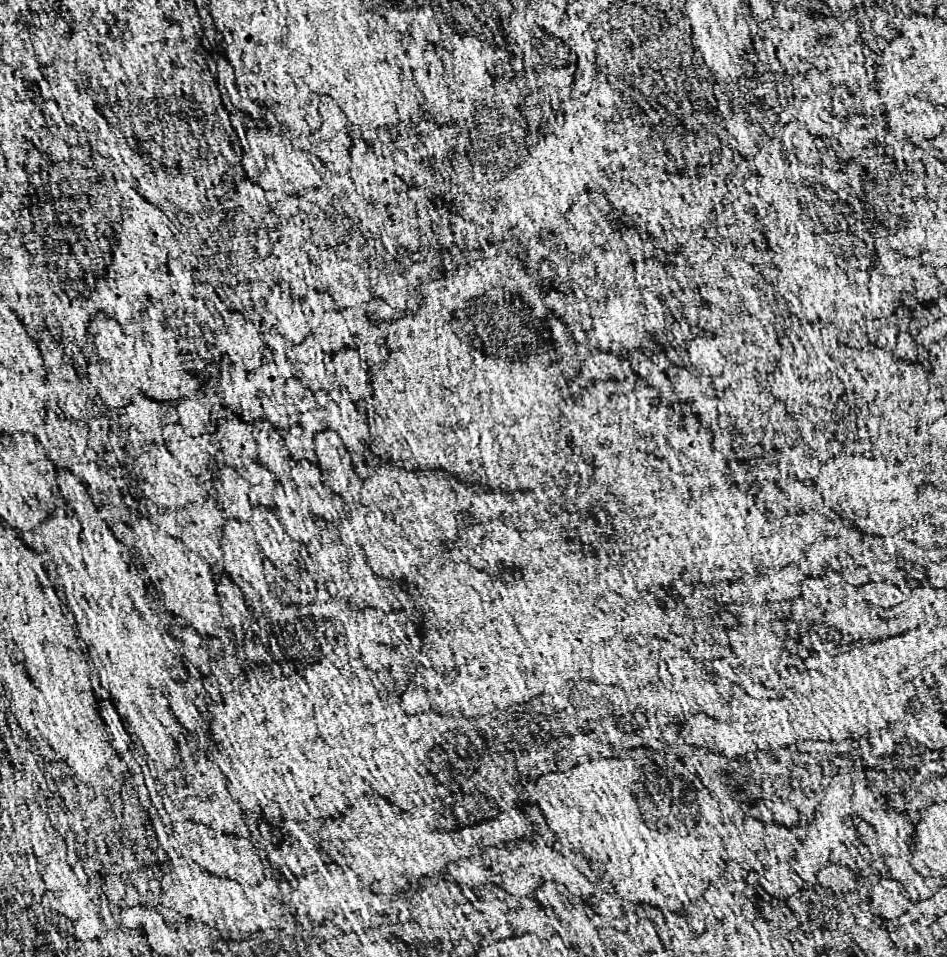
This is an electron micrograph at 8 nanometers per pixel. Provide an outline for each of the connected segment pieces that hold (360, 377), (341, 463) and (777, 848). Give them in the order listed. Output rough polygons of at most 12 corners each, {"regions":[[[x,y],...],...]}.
{"regions":[[[355,350],[333,358],[335,384],[351,400],[369,392],[367,364]],[[335,432],[315,436],[315,458],[329,486],[345,496],[351,452]],[[765,826],[765,848],[787,862],[799,848],[789,828]]]}

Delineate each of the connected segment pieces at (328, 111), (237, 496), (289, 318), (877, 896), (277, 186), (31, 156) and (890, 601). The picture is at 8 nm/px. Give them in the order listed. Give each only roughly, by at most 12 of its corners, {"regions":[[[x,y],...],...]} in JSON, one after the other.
{"regions":[[[327,96],[319,100],[323,124],[311,150],[335,176],[347,178],[351,122]],[[225,468],[217,486],[223,512],[247,522],[253,506],[245,480]],[[277,288],[265,306],[287,344],[307,336],[301,306]],[[899,880],[871,888],[871,904],[881,918],[895,920],[909,908]],[[269,128],[247,132],[245,176],[263,192],[319,186],[309,156]],[[31,148],[25,164],[29,174],[41,168],[43,154]],[[891,582],[863,586],[873,608],[891,610],[905,598],[905,592]]]}

